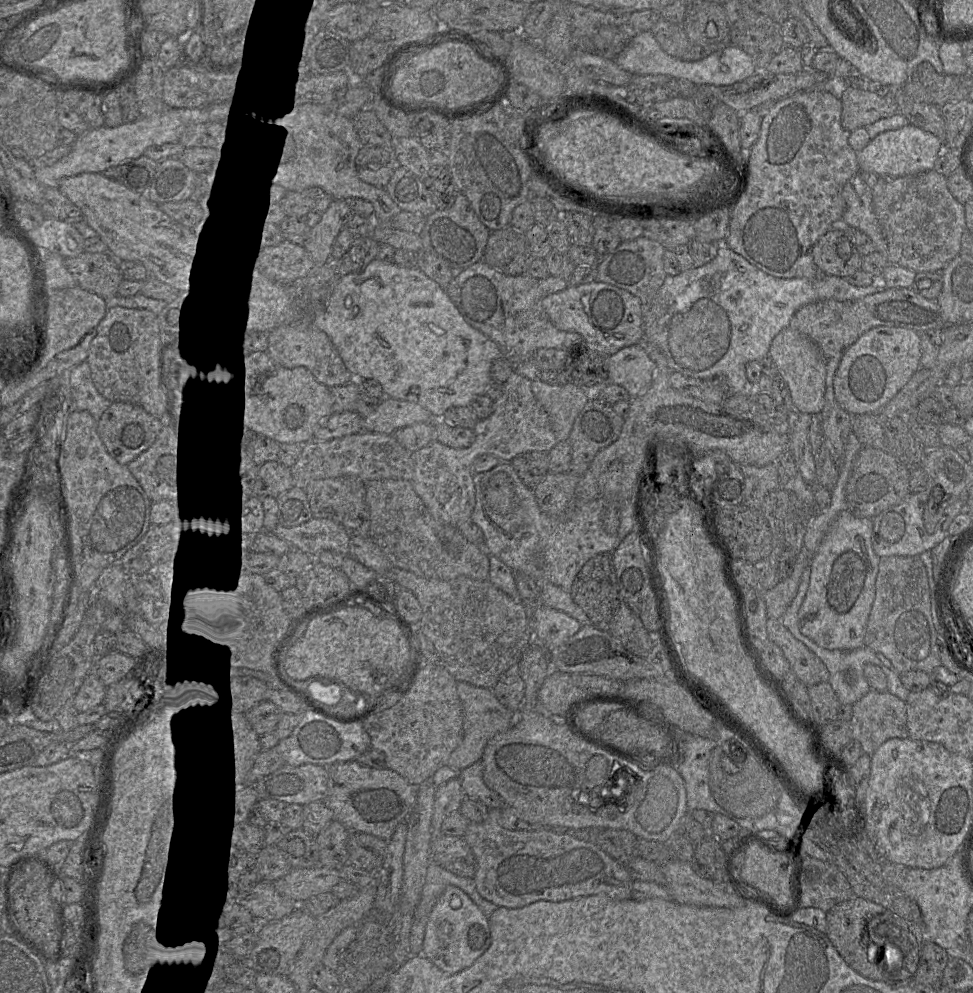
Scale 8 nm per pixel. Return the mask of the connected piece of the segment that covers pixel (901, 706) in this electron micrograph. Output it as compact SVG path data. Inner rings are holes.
M870 689L867 694L852 706L850 719L852 739L860 742L863 753L872 755L887 739L908 737L905 701L889 691Z

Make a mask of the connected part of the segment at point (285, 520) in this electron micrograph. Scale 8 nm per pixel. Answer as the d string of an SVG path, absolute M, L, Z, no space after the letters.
M295 485L276 502L278 524L285 528L299 526L313 517L303 485Z

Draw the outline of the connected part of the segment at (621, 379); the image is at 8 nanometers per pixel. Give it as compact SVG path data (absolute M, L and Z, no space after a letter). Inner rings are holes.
M641 343L620 349L607 357L608 379L606 383L624 387L629 395L640 395L652 382L656 364Z

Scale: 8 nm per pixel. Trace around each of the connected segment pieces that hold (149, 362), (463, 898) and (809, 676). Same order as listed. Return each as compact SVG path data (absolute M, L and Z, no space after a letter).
M109 305L97 326L86 358L96 389L111 402L139 405L147 413L165 418L160 385L162 348L162 331L157 314L146 309Z
M448 886L441 894L426 926L423 955L447 974L457 974L483 955L491 945L489 918L461 889Z
M769 618L766 627L769 640L780 647L799 681L809 687L829 680L825 664L792 635L781 619Z

